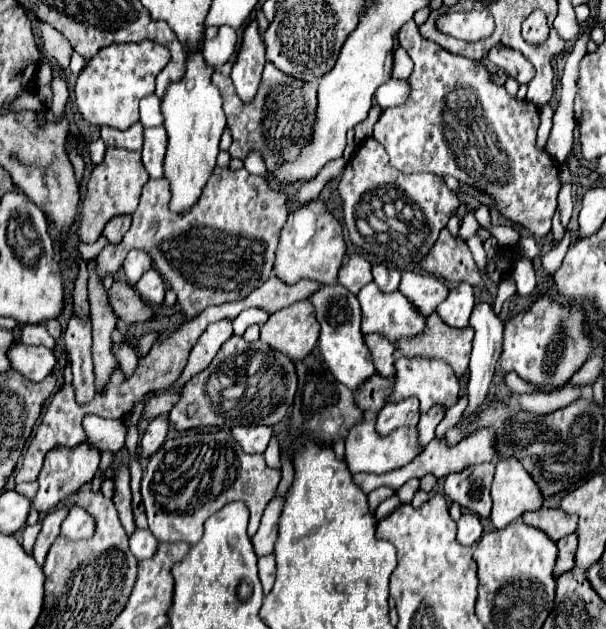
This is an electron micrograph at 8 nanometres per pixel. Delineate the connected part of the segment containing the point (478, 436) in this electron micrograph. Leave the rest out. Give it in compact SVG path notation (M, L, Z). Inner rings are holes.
M482 428L478 430L476 434L464 438L462 442L458 442L456 446L448 446L446 438L434 438L420 456L416 456L408 466L404 468L398 468L398 470L392 470L388 474L354 474L354 482L368 494L372 492L374 488L378 486L388 486L392 490L398 490L404 482L408 482L410 478L424 478L426 474L432 474L436 478L444 478L448 474L456 474L456 472L462 472L464 468L468 466L476 466L476 464L482 464L482 462L490 462L496 458L496 450L494 450L494 432L490 428Z

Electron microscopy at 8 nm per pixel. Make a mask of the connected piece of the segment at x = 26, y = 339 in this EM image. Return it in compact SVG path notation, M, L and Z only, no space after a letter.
M26 324L26 326L18 326L18 328L20 328L20 340L22 340L24 344L46 346L46 348L52 348L52 350L54 350L56 340L48 334L46 326L42 326L42 324L38 324L38 326Z

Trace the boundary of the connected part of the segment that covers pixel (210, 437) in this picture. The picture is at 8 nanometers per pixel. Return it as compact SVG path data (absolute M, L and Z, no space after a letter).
M218 430L218 432L198 432L198 434L186 434L174 440L166 440L162 448L150 456L146 472L142 476L142 500L148 516L148 528L160 542L188 542L196 544L202 538L204 522L208 516L216 514L220 508L224 508L228 502L242 500L250 510L252 520L252 534L256 534L262 512L266 504L274 498L276 486L282 478L282 472L278 468L270 468L264 462L262 454L246 454L240 450L240 444L232 440L230 430Z

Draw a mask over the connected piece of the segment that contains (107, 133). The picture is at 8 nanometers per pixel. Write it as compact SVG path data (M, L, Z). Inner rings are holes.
M136 122L126 130L116 130L110 126L102 128L102 140L106 146L114 148L126 148L126 150L140 150L142 148L142 124Z

